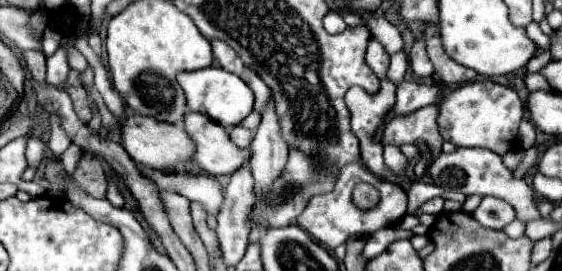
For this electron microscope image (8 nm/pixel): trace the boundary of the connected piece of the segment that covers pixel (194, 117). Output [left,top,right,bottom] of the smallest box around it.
[183,112,251,176]

